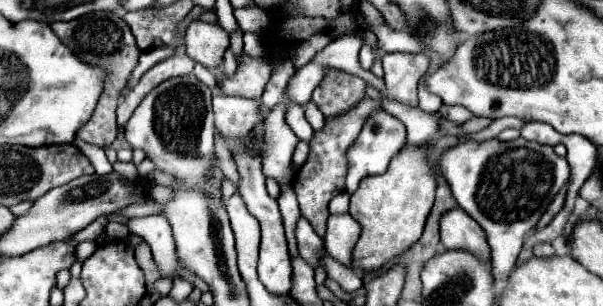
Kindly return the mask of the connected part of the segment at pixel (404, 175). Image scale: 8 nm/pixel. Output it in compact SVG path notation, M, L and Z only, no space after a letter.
M410 144L392 158L384 174L366 176L350 198L350 214L362 226L360 240L352 250L352 268L376 272L418 242L424 232L426 216L434 204L434 190L436 180L426 162L426 154Z

